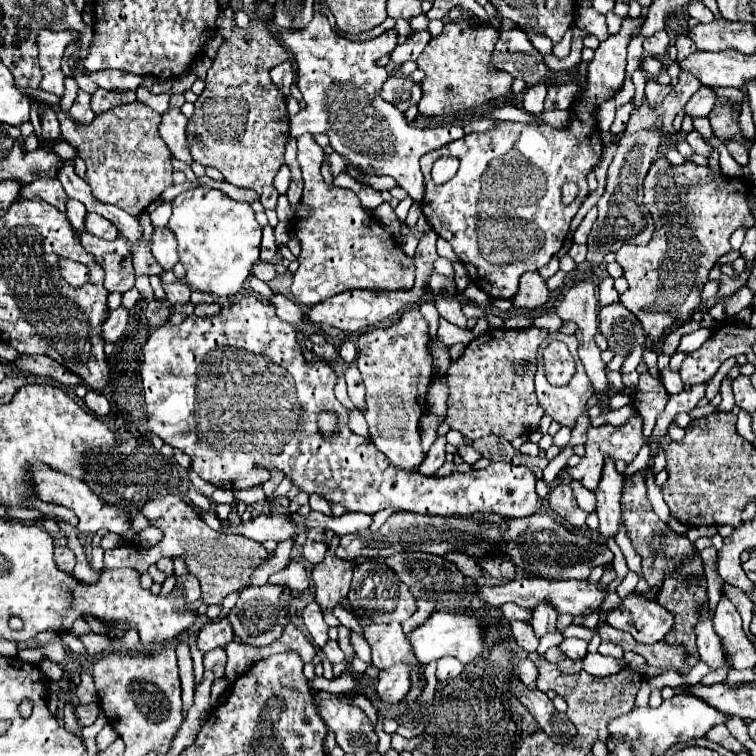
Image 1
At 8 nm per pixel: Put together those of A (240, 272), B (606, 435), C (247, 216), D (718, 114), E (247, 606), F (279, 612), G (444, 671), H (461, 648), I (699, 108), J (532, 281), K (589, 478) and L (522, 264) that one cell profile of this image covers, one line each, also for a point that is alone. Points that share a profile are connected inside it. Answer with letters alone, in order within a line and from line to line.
A C
B K
D
E F
G
H
I
J
L

